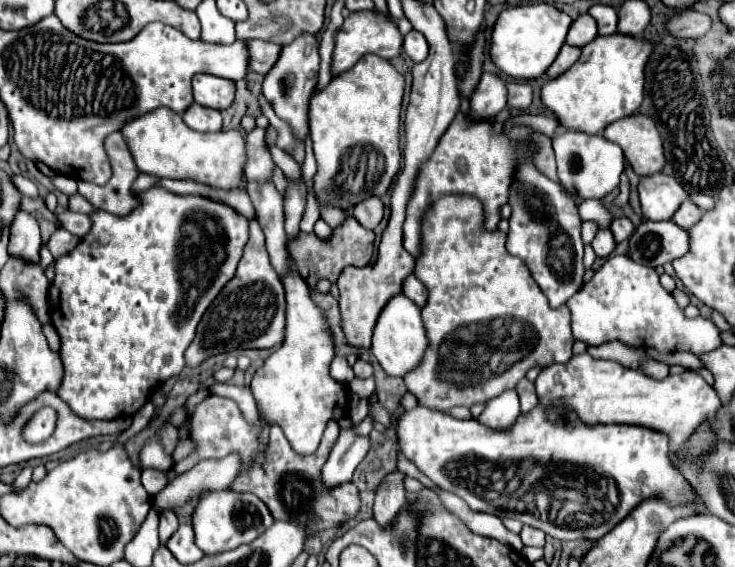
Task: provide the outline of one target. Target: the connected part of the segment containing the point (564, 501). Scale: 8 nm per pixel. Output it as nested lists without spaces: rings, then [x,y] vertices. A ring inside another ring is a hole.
[[[537,405],[529,415],[521,415],[517,423],[511,427],[511,431],[493,431],[485,425],[481,425],[477,419],[463,421],[455,419],[449,413],[433,411],[427,407],[413,407],[409,411],[403,411],[397,417],[395,423],[397,431],[397,447],[399,451],[417,465],[421,473],[425,473],[433,483],[437,483],[441,489],[455,493],[461,497],[473,511],[491,513],[499,519],[511,517],[519,519],[525,525],[543,529],[547,535],[555,539],[589,539],[597,541],[607,531],[611,531],[617,523],[621,523],[641,501],[663,497],[669,505],[681,507],[689,503],[697,503],[697,495],[687,485],[685,477],[671,465],[667,451],[667,437],[663,433],[635,427],[635,425],[595,425],[589,427],[581,423],[575,415],[569,419],[561,419],[557,411],[551,409],[551,415]],[[529,465],[549,465],[551,469],[535,481],[525,481],[525,471]],[[511,475],[515,479],[515,489],[509,491],[507,485],[511,485]],[[551,485],[551,493],[545,489]]]

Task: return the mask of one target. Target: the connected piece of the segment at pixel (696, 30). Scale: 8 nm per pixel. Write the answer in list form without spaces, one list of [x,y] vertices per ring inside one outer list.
[[[685,9],[685,11],[675,13],[673,19],[669,19],[667,29],[669,33],[673,33],[673,37],[699,39],[711,29],[711,17],[695,9]]]

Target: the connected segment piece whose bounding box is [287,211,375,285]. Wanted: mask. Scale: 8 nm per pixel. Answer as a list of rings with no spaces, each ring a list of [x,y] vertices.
[[[347,211],[347,219],[341,223],[341,227],[333,229],[329,239],[319,239],[315,233],[299,231],[297,237],[293,237],[293,241],[289,241],[287,247],[291,251],[293,261],[297,263],[301,277],[305,277],[305,283],[315,285],[319,279],[329,279],[331,283],[337,281],[337,277],[345,265],[355,265],[355,267],[369,265],[373,251],[375,251],[373,241],[375,241],[375,233],[361,227],[357,223],[357,219],[353,217],[353,213]]]

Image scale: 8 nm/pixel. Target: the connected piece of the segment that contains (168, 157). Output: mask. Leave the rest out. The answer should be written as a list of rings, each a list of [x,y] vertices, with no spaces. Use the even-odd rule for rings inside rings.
[[[159,107],[133,119],[123,127],[123,135],[129,143],[133,159],[143,173],[163,177],[163,179],[195,179],[199,183],[217,189],[243,189],[243,173],[247,163],[247,143],[241,131],[217,131],[217,133],[197,133],[183,125],[179,113]]]

